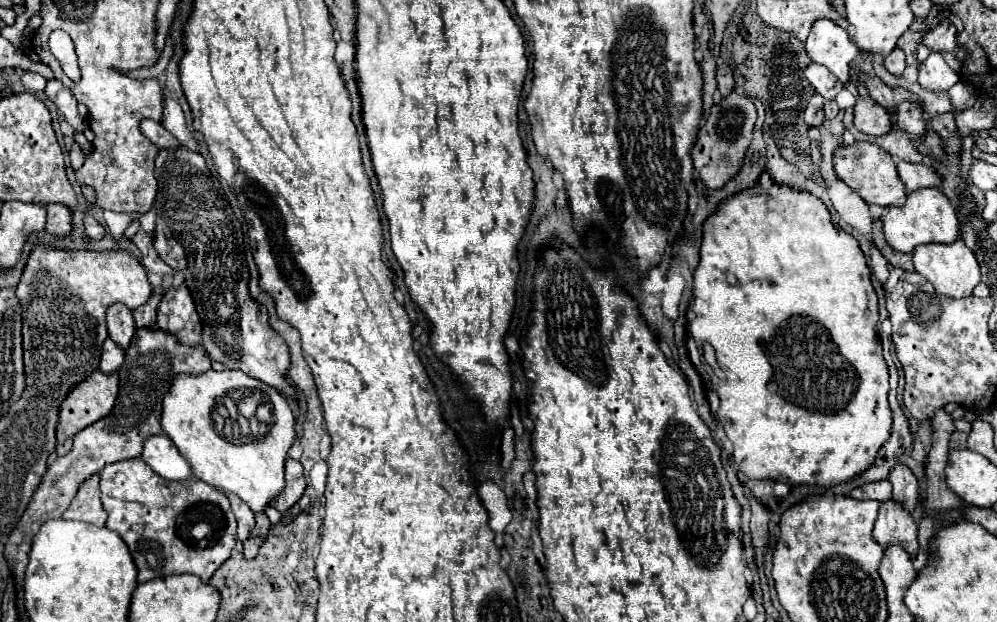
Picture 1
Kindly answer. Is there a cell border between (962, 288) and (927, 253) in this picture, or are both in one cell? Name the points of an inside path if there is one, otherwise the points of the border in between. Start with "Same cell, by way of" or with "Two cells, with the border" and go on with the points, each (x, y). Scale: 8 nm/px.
Same cell, by way of (949, 273), (934, 255)

